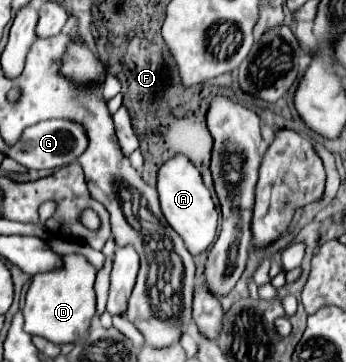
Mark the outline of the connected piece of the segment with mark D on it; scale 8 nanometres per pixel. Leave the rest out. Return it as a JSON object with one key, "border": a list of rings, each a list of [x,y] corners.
{"border":[[[70,253],[62,259],[64,263],[60,269],[32,277],[24,307],[24,331],[30,335],[40,335],[58,345],[80,341],[88,333],[90,321],[96,313],[96,269],[80,253]]]}

